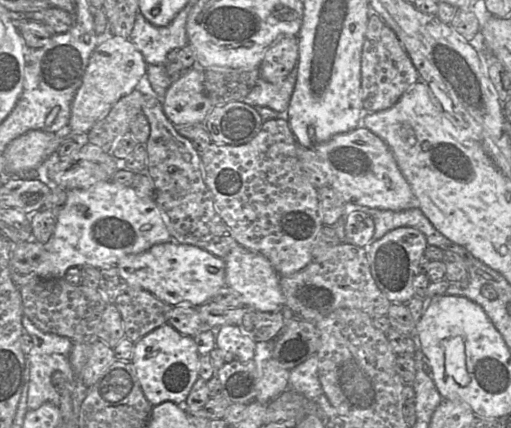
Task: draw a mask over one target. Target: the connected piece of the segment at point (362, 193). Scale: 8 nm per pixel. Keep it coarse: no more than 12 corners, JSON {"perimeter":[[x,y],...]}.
{"perimeter":[[364,125],[314,150],[345,203],[402,211],[412,188]]}

